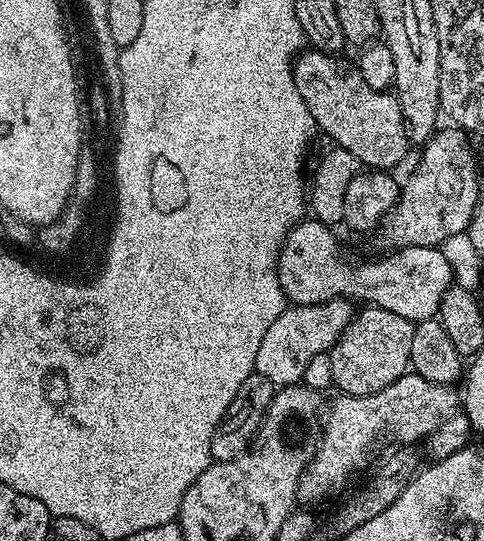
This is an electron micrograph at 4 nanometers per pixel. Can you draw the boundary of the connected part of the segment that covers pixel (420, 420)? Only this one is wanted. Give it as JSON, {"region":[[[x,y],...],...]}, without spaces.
{"region":[[[408,371],[389,387],[364,397],[336,396],[336,401],[326,406],[317,438],[315,455],[299,476],[297,497],[300,502],[319,501],[331,497],[358,469],[367,465],[371,448],[382,433],[404,433],[408,442],[426,439],[449,415],[460,408],[461,397],[450,385],[429,383],[413,371]]]}

